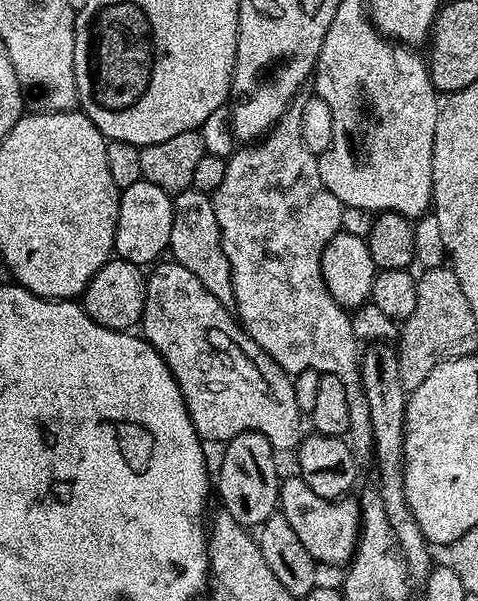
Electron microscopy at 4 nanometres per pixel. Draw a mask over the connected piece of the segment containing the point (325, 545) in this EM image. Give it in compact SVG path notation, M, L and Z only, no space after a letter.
M299 475L285 476L280 482L280 504L278 511L288 520L290 528L298 534L302 547L321 566L347 566L356 553L356 543L360 540L360 503L356 499L333 499L314 495L310 487Z

